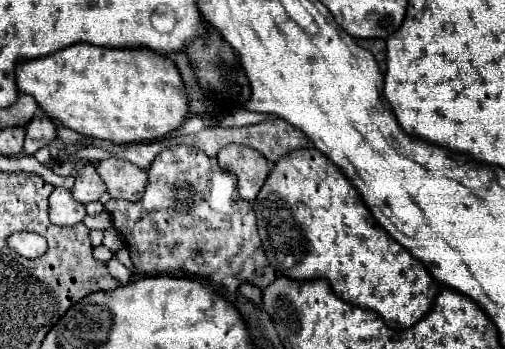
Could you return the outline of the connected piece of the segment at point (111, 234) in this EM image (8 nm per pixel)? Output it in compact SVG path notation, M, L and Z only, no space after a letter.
M108 228L108 230L104 230L104 242L102 242L106 248L110 248L112 250L112 254L118 250L118 248L122 248L122 238L120 238L120 234L114 230L114 228Z

